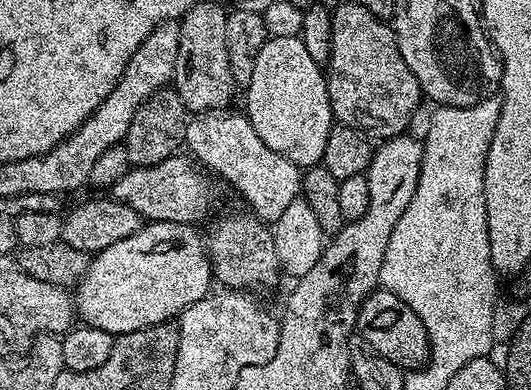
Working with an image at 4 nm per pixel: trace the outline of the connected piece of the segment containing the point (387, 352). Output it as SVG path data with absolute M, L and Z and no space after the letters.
M376 289L371 296L359 306L359 316L355 322L357 334L385 361L393 361L393 365L403 368L404 372L410 373L427 366L427 359L431 356L429 337L425 333L425 325L421 325L421 317L401 301L392 291Z

